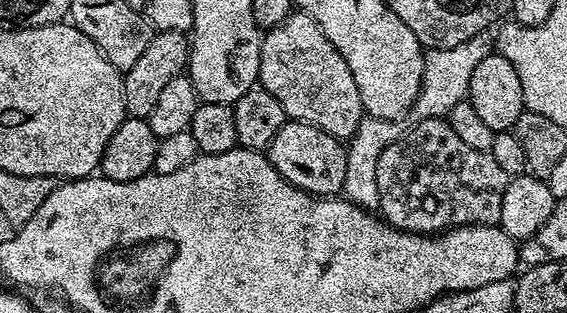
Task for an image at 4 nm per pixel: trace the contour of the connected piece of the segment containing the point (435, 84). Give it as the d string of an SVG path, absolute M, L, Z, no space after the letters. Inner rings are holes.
M492 30L475 33L475 37L467 37L463 45L455 45L451 49L430 50L423 65L421 91L407 112L408 118L411 117L413 123L424 119L439 119L448 116L455 105L466 102L475 68L483 62L483 57L494 54L494 51L495 35Z

